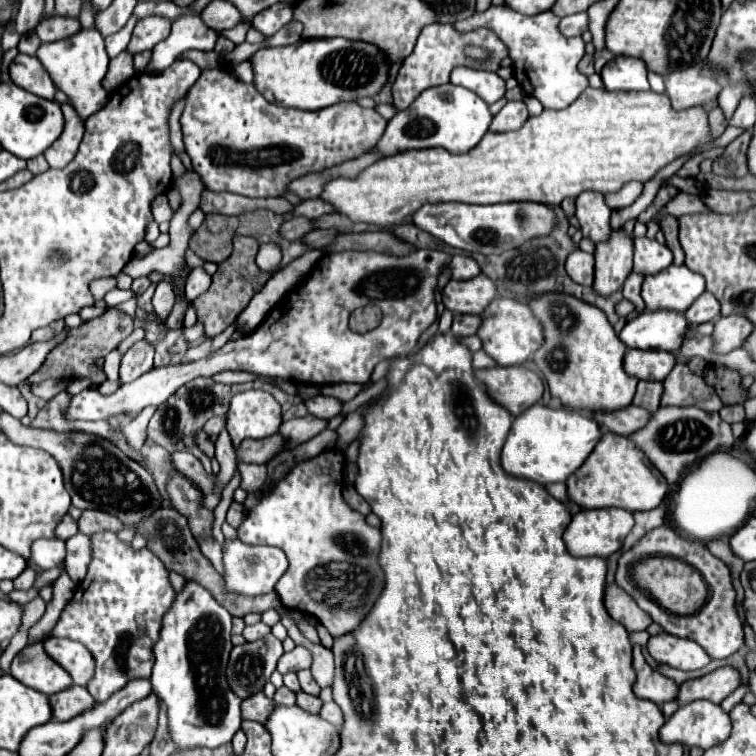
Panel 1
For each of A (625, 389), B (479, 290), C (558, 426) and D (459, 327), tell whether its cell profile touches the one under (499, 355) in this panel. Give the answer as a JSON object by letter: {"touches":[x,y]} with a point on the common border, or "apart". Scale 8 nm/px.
{"A":{"touches":[540,325]},"B":{"touches":[486,306]},"C":"apart","D":{"touches":[480,323]}}

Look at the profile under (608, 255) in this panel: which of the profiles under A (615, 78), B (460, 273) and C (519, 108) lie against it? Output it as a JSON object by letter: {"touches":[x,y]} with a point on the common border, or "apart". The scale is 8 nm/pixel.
{"A":"apart","B":"apart","C":"apart"}

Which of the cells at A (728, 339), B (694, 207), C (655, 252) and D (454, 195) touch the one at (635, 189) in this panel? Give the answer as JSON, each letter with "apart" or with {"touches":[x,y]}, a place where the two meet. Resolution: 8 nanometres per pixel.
{"A":"apart","B":"apart","C":"apart","D":{"touches":[623,185]}}

